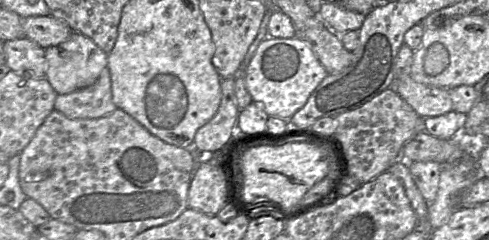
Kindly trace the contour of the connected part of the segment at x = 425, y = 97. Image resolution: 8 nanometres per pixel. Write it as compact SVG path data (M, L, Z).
M411 77L397 78L391 88L422 118L453 111L448 89L428 86L414 81Z

